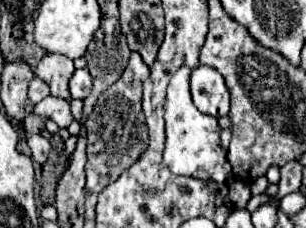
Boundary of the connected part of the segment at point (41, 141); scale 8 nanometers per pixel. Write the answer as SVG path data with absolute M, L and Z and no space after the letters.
M31 134L27 138L27 144L33 152L33 160L37 160L39 164L45 164L45 160L49 158L49 152L51 152L51 144L47 138L43 138L41 134Z

